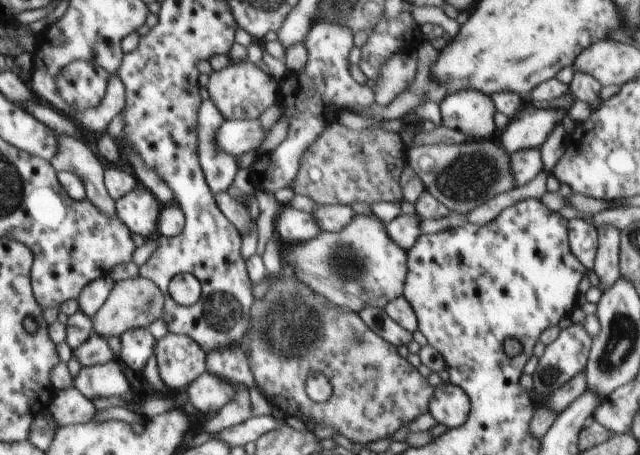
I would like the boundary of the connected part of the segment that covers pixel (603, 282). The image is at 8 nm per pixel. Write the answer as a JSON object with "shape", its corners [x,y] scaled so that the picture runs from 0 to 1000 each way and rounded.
{"shape":[[[959,497],[933,499],[934,547],[927,593],[938,615],[934,633],[944,644],[972,607],[969,600],[969,505]]]}

